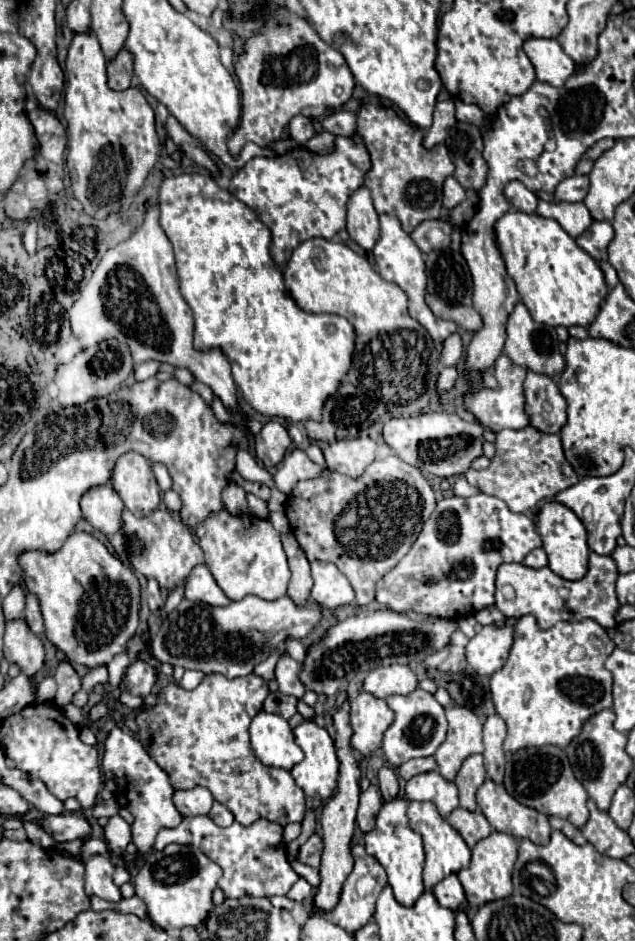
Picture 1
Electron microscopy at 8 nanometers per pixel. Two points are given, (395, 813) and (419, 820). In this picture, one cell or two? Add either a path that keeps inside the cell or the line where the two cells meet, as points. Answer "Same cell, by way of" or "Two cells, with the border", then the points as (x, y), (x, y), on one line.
Two cells, with the border (409, 801), (407, 818), (410, 820), (411, 830), (417, 831), (423, 839), (425, 853), (423, 884), (425, 890)

